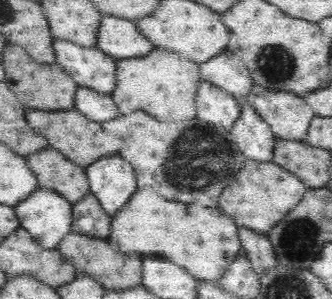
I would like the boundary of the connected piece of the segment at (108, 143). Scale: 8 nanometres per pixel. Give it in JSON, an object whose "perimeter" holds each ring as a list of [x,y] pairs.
{"perimeter":[[[28,111],[26,121],[34,131],[40,131],[49,140],[48,147],[56,148],[72,163],[86,168],[104,156],[117,155],[124,147],[124,141],[102,131],[103,124],[84,117],[78,111],[64,111],[64,113],[48,113],[48,111]]]}

